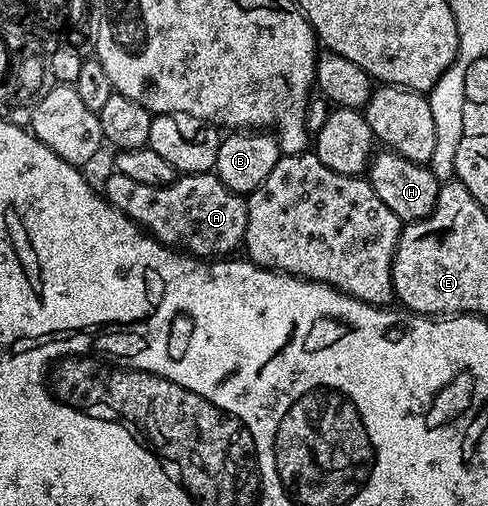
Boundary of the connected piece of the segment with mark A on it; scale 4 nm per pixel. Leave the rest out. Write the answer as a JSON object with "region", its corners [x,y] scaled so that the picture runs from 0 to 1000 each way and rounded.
{"region":[[[232,338],[227,346],[230,350],[215,360],[213,372],[209,370],[213,393],[223,395],[236,407],[238,417],[258,423],[330,482],[359,486],[383,504],[412,510],[459,510],[482,500],[475,496],[498,484],[508,429],[508,397],[494,381],[473,379],[443,350],[441,338],[369,344],[348,368],[297,368],[293,360],[275,360],[275,352],[258,352],[258,344],[240,338]]]}

